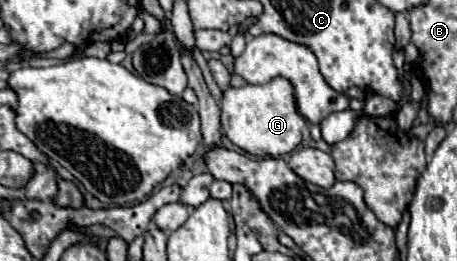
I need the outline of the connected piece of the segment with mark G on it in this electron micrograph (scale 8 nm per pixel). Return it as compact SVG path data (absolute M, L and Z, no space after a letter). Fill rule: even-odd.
M273 78L267 84L247 84L243 88L229 88L221 100L221 128L223 134L241 150L265 158L283 156L301 144L301 130L305 118L297 112L293 86L285 78Z

